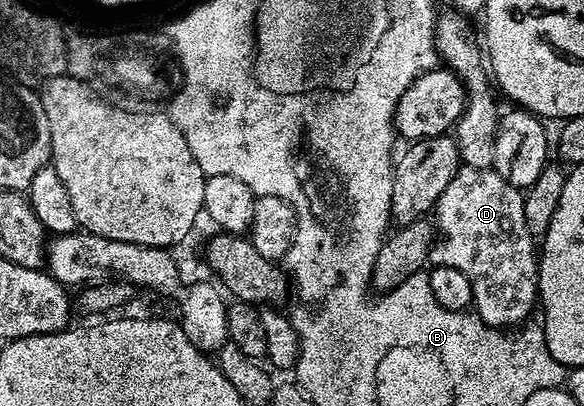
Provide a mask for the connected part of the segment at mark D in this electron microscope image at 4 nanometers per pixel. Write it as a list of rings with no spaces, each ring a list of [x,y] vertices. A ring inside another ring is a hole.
[[[463,166],[433,209],[437,235],[431,246],[430,263],[461,270],[469,278],[469,286],[473,286],[474,315],[480,316],[489,327],[500,330],[522,325],[526,321],[523,319],[537,308],[537,240],[525,224],[523,199],[520,189],[509,186],[492,169]]]

